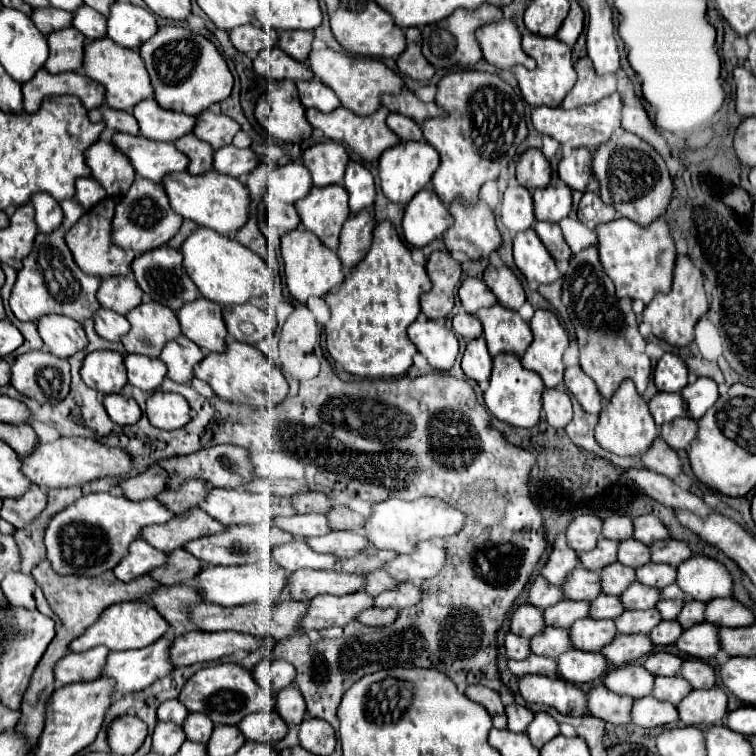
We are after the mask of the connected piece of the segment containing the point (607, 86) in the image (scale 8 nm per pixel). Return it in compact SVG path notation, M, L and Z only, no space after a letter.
M580 57L574 63L574 69L578 73L578 81L572 87L572 91L566 95L566 99L562 101L564 109L576 109L580 105L596 103L616 91L616 75L610 73L610 75L598 77L588 57Z

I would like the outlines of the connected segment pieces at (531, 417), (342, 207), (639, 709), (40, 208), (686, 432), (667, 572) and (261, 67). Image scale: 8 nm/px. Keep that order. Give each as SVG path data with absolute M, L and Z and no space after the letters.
M500 353L498 357L494 357L490 387L484 391L484 403L496 419L500 419L508 425L534 427L540 421L542 391L544 391L544 383L538 373L524 369L516 355Z
M342 185L314 187L308 197L296 201L294 205L304 227L318 235L328 249L336 249L342 223L350 215L346 189Z
M652 695L636 699L632 707L632 721L640 727L672 725L678 721L676 705L672 705L670 701L660 701Z
M36 193L36 197L32 197L32 205L36 209L36 223L42 233L50 233L60 227L64 217L62 209L52 197L48 197L48 193Z
M680 417L676 421L664 423L660 437L674 449L674 451L686 451L690 443L696 439L698 425L690 417Z
M648 563L636 569L636 579L644 585L664 589L676 581L676 567L664 563Z
M278 47L260 51L258 57L254 59L254 69L256 69L258 75L262 75L268 81L282 81L282 79L308 81L308 79L314 77L314 73L308 65L288 57Z

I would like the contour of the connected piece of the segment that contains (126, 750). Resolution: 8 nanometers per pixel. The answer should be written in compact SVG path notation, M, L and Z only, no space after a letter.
M122 715L112 721L108 729L108 743L112 753L116 755L132 755L144 743L148 731L144 721L136 719L134 715Z

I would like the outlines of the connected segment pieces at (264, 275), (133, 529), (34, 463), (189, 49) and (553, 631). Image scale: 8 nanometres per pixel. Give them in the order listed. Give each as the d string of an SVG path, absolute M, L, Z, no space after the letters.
M198 227L180 247L184 255L184 271L192 277L192 281L198 285L200 293L216 301L218 305L236 305L246 303L252 297L266 295L268 289L274 285L274 275L266 267L264 259L258 257L248 247L236 243L230 237L224 237L208 227Z
M110 493L84 495L74 505L52 517L44 537L48 561L60 575L98 577L112 571L128 555L128 545L142 535L144 527L164 525L172 521L172 517L176 515L170 509L164 509L156 499L130 501Z
M62 437L54 443L38 445L34 453L22 457L22 471L30 477L32 483L38 487L74 487L84 485L100 477L130 477L132 471L132 457L122 447L108 447L96 439L86 437Z
M172 25L160 27L152 41L146 41L140 47L140 55L152 79L156 101L162 109L198 115L212 103L224 101L232 91L234 79L224 57L218 53L212 41L198 33L192 33L190 29Z
M546 627L540 635L530 639L530 647L534 655L544 655L544 657L558 657L558 653L566 653L572 647L572 641L568 637L566 629L558 627Z

